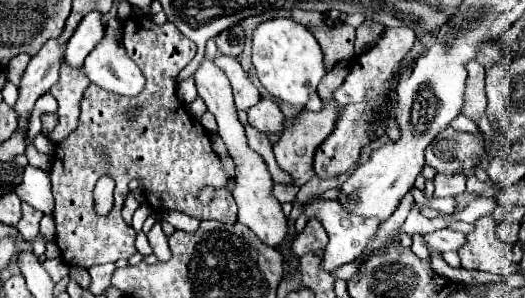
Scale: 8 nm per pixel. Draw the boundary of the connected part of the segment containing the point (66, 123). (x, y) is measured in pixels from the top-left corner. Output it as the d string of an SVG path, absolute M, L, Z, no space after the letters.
M61 61L61 71L59 71L59 83L51 87L51 93L59 101L59 121L57 127L51 131L51 141L61 143L69 131L77 127L77 111L79 111L79 101L83 95L83 89L89 85L89 79L83 71L83 67L71 67Z

